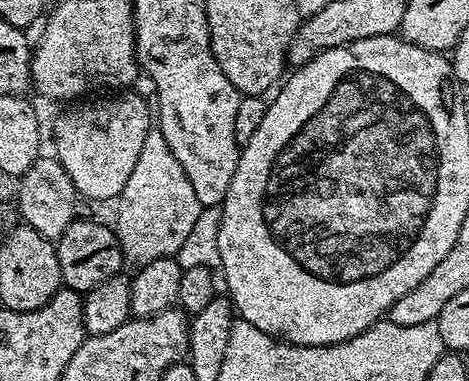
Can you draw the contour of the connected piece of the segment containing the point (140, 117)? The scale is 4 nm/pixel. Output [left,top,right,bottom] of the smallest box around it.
[53,90,151,202]

